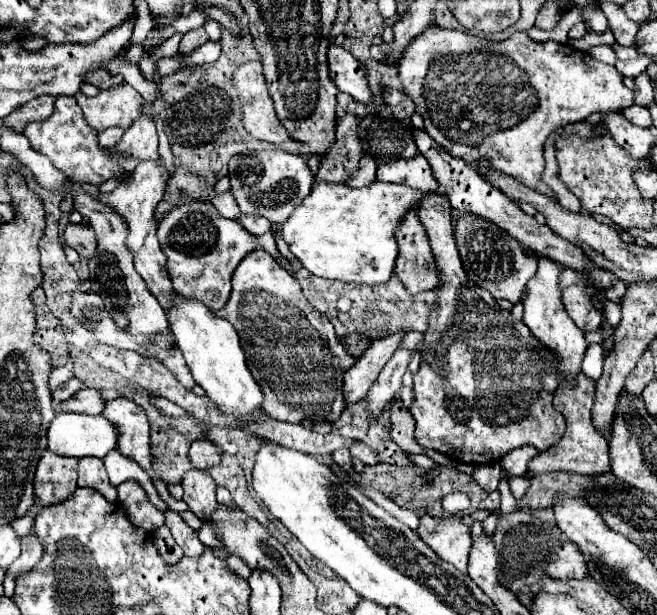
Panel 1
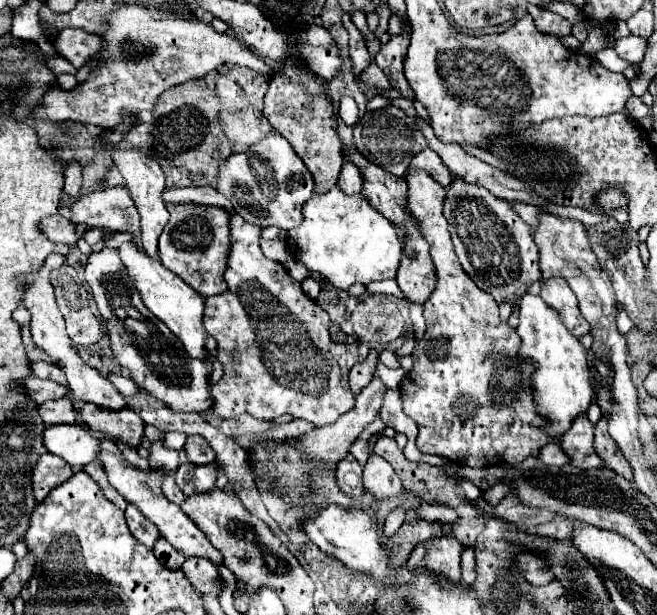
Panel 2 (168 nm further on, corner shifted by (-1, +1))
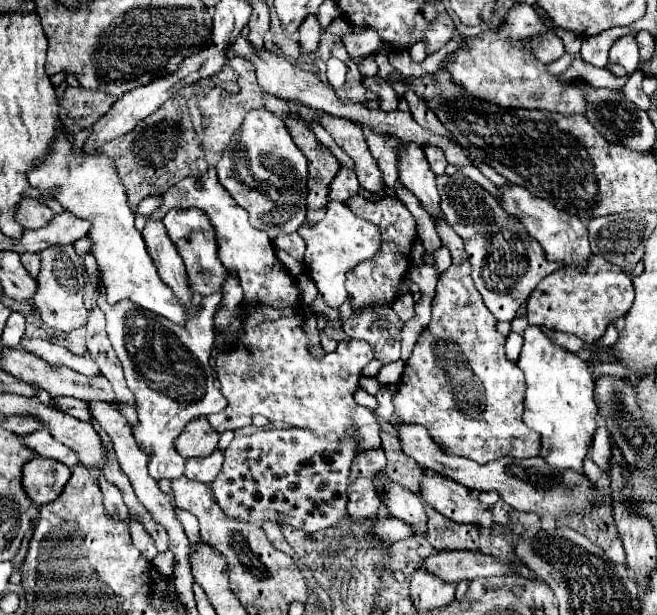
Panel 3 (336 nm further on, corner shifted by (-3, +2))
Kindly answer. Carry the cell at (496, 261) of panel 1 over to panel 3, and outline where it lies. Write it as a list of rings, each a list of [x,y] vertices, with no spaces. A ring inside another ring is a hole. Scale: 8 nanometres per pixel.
[[[459,172],[453,176],[445,174],[443,178],[437,178],[437,188],[441,194],[443,218],[461,236],[465,252],[469,254],[475,288],[481,292],[485,306],[497,320],[511,322],[535,286],[559,266],[543,258],[539,242],[527,234],[519,218],[507,214],[487,190],[467,176]]]

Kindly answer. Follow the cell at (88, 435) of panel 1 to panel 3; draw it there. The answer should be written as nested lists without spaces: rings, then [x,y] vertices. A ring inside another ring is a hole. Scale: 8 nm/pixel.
[[[47,428],[37,430],[37,432],[33,432],[33,434],[27,434],[27,436],[23,436],[23,440],[25,440],[27,446],[31,446],[31,450],[35,450],[39,456],[47,456],[47,458],[59,460],[59,462],[63,462],[63,464],[69,466],[69,468],[73,468],[75,464],[79,464],[79,456],[77,456],[69,446],[61,444],[59,440],[55,440]]]

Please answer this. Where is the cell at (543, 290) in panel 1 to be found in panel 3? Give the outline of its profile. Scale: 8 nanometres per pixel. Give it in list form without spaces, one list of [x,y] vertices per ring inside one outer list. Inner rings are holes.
[[[527,326],[523,332],[523,348],[517,366],[523,370],[527,380],[525,414],[523,422],[541,434],[543,450],[541,456],[555,470],[583,468],[591,438],[597,428],[597,406],[593,400],[593,378],[587,362],[555,344],[545,336],[541,326]]]

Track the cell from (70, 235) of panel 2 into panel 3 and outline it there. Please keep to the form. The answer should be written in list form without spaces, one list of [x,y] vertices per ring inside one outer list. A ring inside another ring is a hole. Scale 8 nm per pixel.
[[[27,198],[19,204],[17,218],[19,218],[19,222],[23,222],[23,228],[27,228],[27,230],[39,230],[39,228],[47,226],[47,222],[51,222],[53,216],[55,216],[55,212],[35,198]]]

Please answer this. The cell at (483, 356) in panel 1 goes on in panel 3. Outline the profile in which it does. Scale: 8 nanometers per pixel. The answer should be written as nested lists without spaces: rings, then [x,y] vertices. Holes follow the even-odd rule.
[[[407,144],[407,150],[403,150],[403,158],[399,160],[399,180],[401,184],[417,196],[419,204],[431,214],[433,222],[435,222],[435,230],[437,236],[441,238],[441,244],[445,248],[449,248],[453,264],[449,266],[447,272],[443,272],[439,276],[437,282],[437,290],[435,290],[435,298],[433,298],[433,316],[429,326],[421,332],[415,348],[413,348],[413,356],[407,360],[403,376],[397,384],[397,394],[393,396],[393,404],[395,404],[395,414],[399,418],[403,418],[405,422],[411,424],[421,424],[429,430],[431,438],[435,440],[435,444],[441,446],[443,452],[453,454],[453,456],[463,456],[463,458],[471,458],[479,464],[487,464],[491,460],[497,460],[501,456],[513,456],[513,458],[533,458],[541,454],[541,436],[535,434],[533,430],[529,430],[523,424],[523,398],[525,398],[525,378],[523,372],[519,370],[519,366],[515,362],[511,362],[505,356],[505,336],[497,330],[497,320],[495,316],[487,310],[487,306],[483,306],[483,298],[481,294],[475,290],[471,276],[469,276],[469,262],[467,262],[467,254],[463,250],[463,242],[461,238],[455,234],[455,230],[443,222],[441,210],[439,210],[439,194],[435,188],[435,174],[429,168],[429,162],[425,160],[423,148],[417,144]],[[463,384],[473,384],[475,390],[467,392]]]

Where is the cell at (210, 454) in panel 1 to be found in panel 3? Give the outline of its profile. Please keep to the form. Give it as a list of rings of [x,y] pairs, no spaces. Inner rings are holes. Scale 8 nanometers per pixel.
[[[195,418],[195,422],[189,422],[183,434],[179,434],[175,446],[183,458],[203,458],[215,452],[217,442],[219,434],[209,426],[207,418]]]

